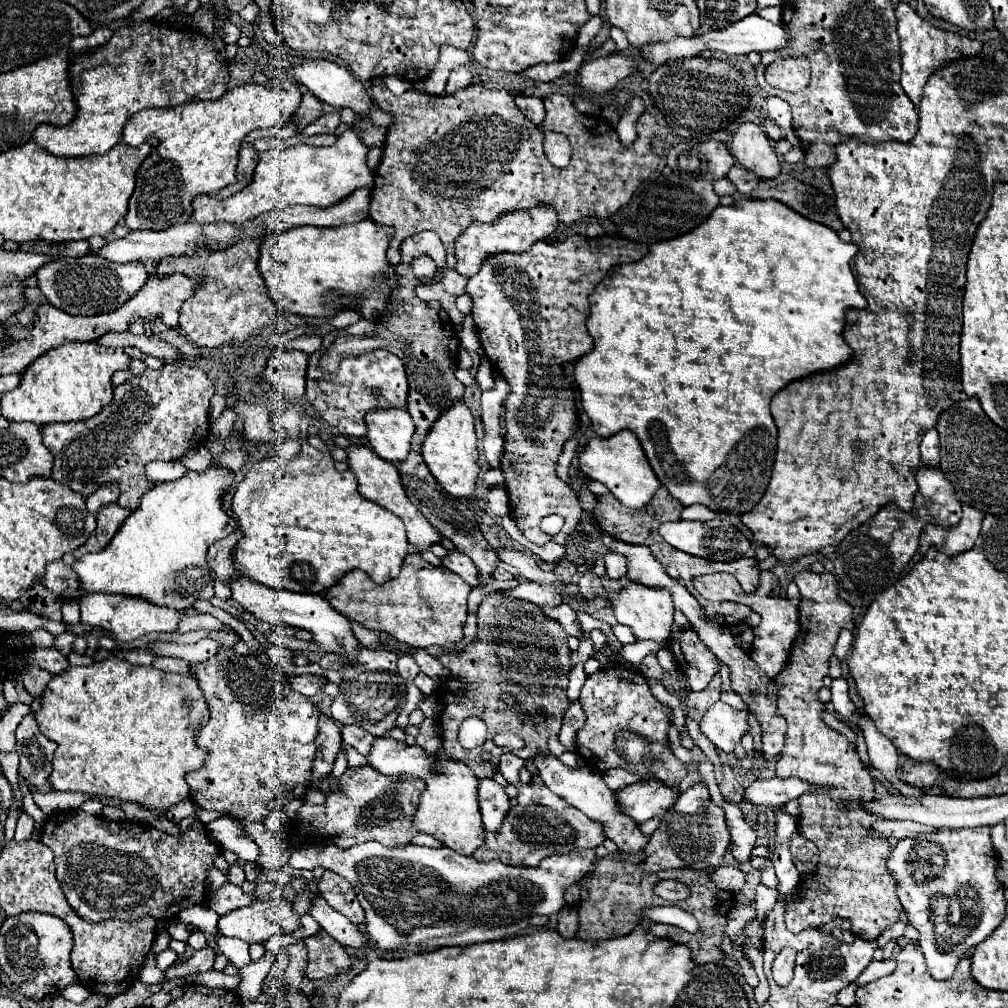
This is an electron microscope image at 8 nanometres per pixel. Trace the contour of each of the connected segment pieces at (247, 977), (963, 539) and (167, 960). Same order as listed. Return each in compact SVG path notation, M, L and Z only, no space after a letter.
M266 951L264 957L260 957L258 961L250 963L246 969L242 967L242 971L240 971L242 983L238 987L238 993L240 993L242 999L254 1001L262 993L262 981L268 975L272 963L274 963L274 955L270 951Z
M964 505L962 519L954 527L938 527L928 523L920 535L920 551L926 551L930 545L936 545L946 555L956 555L974 547L974 541L980 533L980 523L984 519L984 511Z
M166 949L166 951L162 951L162 953L156 955L156 965L158 965L162 971L166 971L170 965L176 963L176 959L178 959L178 955L176 955L174 951Z

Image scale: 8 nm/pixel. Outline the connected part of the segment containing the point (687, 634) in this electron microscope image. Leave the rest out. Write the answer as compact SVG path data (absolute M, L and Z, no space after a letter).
M694 629L674 633L670 641L670 651L676 657L678 667L686 673L692 691L706 689L712 677L718 673L716 655L700 641Z

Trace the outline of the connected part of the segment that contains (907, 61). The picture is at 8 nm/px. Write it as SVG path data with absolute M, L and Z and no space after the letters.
M900 3L896 7L896 17L898 17L898 35L900 35L900 61L902 61L902 77L900 85L906 91L906 95L912 99L914 105L922 99L924 83L930 77L930 73L940 67L942 63L948 63L956 57L962 55L978 55L982 51L982 43L978 39L970 37L960 37L958 33L942 31L940 27L928 23L922 19L908 3Z

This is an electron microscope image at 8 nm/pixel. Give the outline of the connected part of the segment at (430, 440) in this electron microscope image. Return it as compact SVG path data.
M456 401L448 407L432 425L422 443L422 457L428 469L434 473L436 481L454 497L470 497L474 491L474 483L478 479L480 463L478 463L478 439L474 431L474 417L470 409Z

